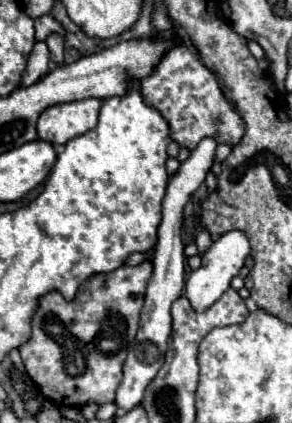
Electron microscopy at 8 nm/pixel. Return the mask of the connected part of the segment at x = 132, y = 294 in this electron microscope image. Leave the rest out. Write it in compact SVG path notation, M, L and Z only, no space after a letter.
M145 260L139 266L121 266L109 274L95 274L77 292L73 302L49 292L31 320L31 338L21 346L27 374L39 392L59 406L85 406L113 402L127 348L135 340L139 312L153 266Z

